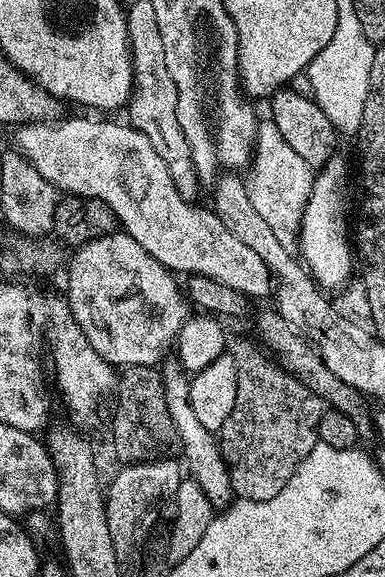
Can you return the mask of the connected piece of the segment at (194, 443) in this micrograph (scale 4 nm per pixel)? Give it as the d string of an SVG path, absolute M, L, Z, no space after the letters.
M169 362L164 364L161 380L165 386L167 409L171 413L171 421L175 421L179 447L183 455L185 451L186 460L184 459L184 462L187 464L188 474L197 482L199 489L203 489L203 493L207 493L207 501L211 501L214 509L224 509L234 498L233 486L229 480L229 468L226 467L224 459L221 458L221 449L214 432L205 429L195 417L194 410L191 409L191 401L189 400L190 376L181 370L180 363Z

